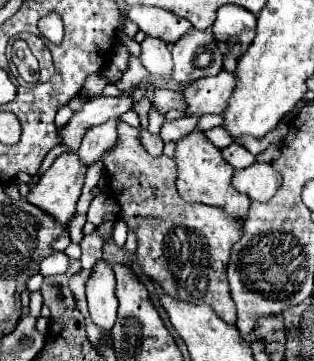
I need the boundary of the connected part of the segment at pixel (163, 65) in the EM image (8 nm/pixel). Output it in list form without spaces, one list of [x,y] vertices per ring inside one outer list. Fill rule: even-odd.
[[[147,36],[141,42],[141,48],[143,48],[141,62],[143,62],[143,66],[151,74],[157,74],[157,76],[171,74],[173,60],[171,60],[171,52],[169,52],[169,48],[167,48],[167,44],[163,40],[157,40],[157,38]]]

